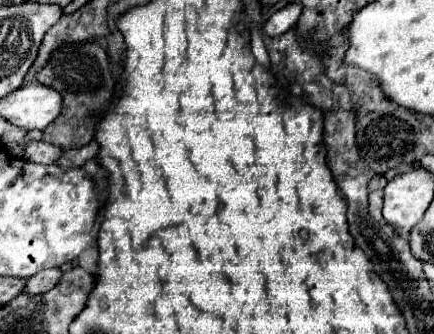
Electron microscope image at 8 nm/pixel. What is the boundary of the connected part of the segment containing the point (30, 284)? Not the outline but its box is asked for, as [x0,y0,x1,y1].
[21,269,61,297]

